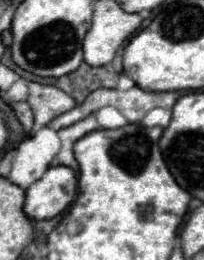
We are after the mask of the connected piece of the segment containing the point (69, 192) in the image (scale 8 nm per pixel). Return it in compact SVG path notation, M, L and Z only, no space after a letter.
M50 166L40 180L26 190L24 212L34 220L54 218L75 200L78 178L68 166Z

